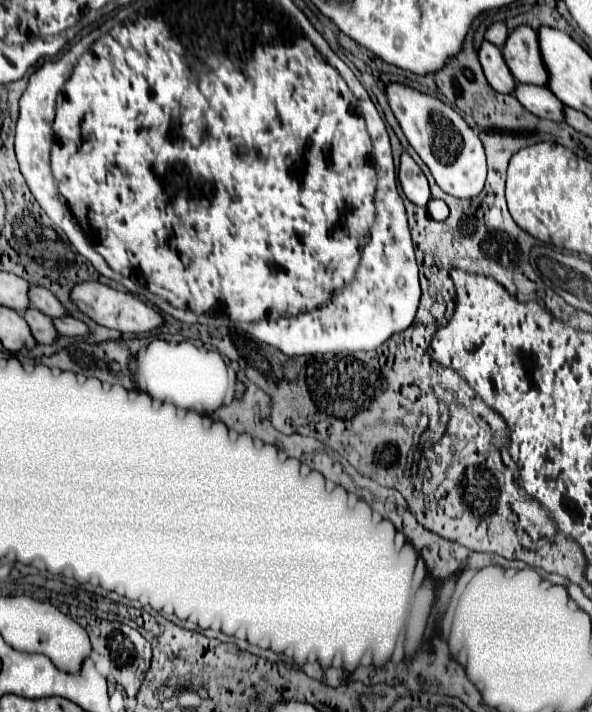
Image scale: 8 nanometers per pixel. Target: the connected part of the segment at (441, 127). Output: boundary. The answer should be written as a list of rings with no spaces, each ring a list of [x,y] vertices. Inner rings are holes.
[[[396,81],[388,83],[386,97],[408,143],[428,165],[438,187],[452,197],[460,199],[476,197],[486,181],[486,157],[482,141],[478,139],[478,135],[474,135],[470,125],[438,97],[416,91],[404,83]]]

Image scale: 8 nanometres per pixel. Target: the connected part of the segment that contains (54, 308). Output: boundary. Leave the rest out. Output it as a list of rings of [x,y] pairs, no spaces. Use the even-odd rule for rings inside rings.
[[[30,285],[30,305],[48,317],[66,315],[66,309],[62,307],[62,303],[48,289],[40,285]]]

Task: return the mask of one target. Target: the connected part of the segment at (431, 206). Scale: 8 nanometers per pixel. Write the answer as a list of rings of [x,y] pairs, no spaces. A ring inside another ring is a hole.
[[[430,199],[428,205],[426,205],[426,209],[428,209],[428,213],[430,213],[430,217],[434,221],[444,221],[448,217],[448,207],[440,199]]]

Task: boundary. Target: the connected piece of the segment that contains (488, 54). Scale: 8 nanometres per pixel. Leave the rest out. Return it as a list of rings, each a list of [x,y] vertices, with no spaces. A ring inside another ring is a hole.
[[[482,41],[480,51],[478,51],[478,59],[480,59],[484,75],[494,91],[498,91],[498,93],[512,93],[514,91],[516,81],[504,63],[502,51],[496,45],[492,45],[490,41]]]

